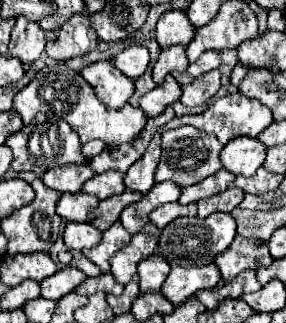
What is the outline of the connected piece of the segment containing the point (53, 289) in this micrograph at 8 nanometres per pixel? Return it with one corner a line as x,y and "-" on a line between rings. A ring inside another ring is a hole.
62,268
56,274
48,276
48,280
42,280
42,298
58,302
68,292
74,292
82,282
86,280
86,274
78,268

